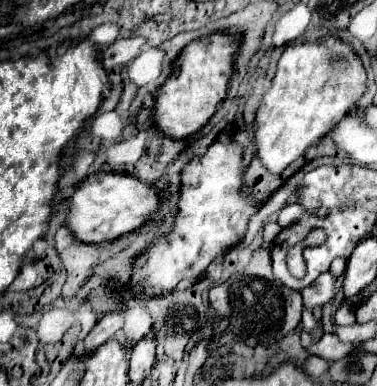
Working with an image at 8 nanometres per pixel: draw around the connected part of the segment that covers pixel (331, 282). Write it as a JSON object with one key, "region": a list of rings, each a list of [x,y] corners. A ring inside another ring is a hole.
{"region":[[[331,272],[321,274],[311,286],[307,286],[301,294],[303,294],[303,306],[313,310],[315,306],[323,306],[325,302],[329,302],[335,296],[335,288],[337,288],[337,280]]]}

